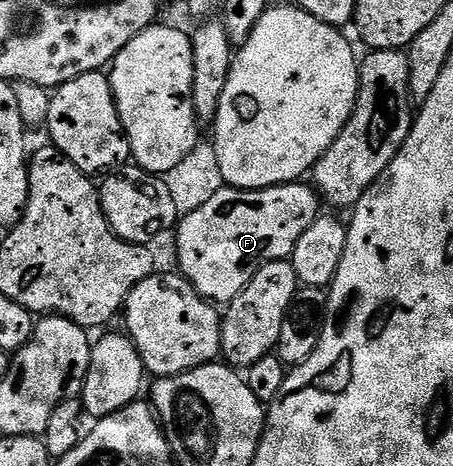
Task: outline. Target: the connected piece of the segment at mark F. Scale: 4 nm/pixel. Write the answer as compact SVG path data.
M308 183L275 185L269 189L223 187L205 206L184 215L175 226L178 272L206 301L227 306L254 279L258 267L291 258L306 227L321 216L320 205L320 194Z

